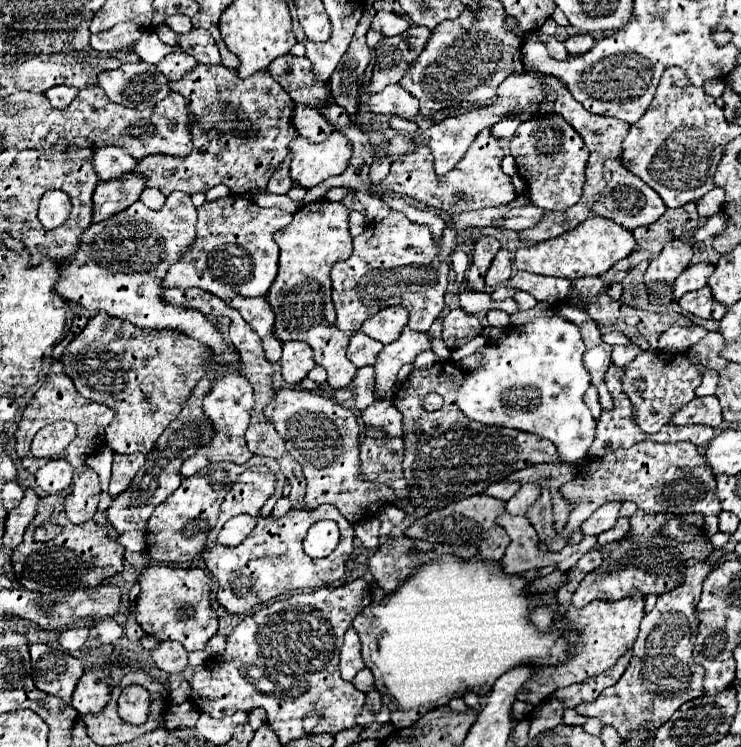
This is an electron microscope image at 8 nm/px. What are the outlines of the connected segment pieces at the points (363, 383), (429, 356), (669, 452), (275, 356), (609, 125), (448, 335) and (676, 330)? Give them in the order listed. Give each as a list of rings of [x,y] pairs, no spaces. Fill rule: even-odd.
[[[371,366],[357,370],[357,376],[353,380],[353,392],[355,392],[355,408],[357,410],[363,410],[375,402],[375,398],[373,398],[373,368]]]
[[[425,350],[425,352],[421,352],[421,354],[415,358],[413,366],[419,368],[419,370],[423,370],[423,368],[429,368],[429,364],[435,364],[435,362],[439,362],[439,358],[435,356],[435,352],[433,352],[433,350]]]
[[[641,442],[631,446],[629,450],[621,448],[611,452],[603,458],[597,458],[589,464],[589,470],[581,470],[575,480],[567,482],[561,488],[561,494],[567,502],[573,504],[569,522],[561,534],[547,534],[547,512],[551,512],[551,496],[547,490],[541,490],[539,500],[527,510],[527,518],[537,530],[539,538],[547,544],[551,552],[559,552],[567,546],[567,538],[573,530],[577,530],[597,508],[607,502],[631,500],[641,510],[647,512],[671,512],[677,516],[683,514],[705,514],[705,516],[719,516],[721,504],[715,496],[715,476],[711,468],[707,468],[703,456],[699,454],[697,446],[691,442],[679,444],[659,444],[659,442]]]
[[[267,336],[263,338],[263,350],[265,350],[265,356],[269,362],[279,362],[281,358],[281,342],[275,340],[275,336]]]
[[[547,76],[545,86],[549,86],[557,94],[555,112],[561,114],[567,122],[571,122],[571,126],[579,132],[585,146],[589,148],[589,162],[587,162],[587,172],[585,172],[587,180],[585,180],[585,186],[583,186],[583,196],[575,206],[571,206],[565,212],[545,212],[543,220],[535,228],[519,232],[521,238],[529,240],[529,242],[541,242],[541,240],[547,240],[547,238],[555,238],[555,236],[565,234],[567,230],[577,228],[583,220],[595,218],[595,216],[609,218],[609,220],[617,222],[619,226],[623,226],[627,230],[647,226],[647,224],[655,222],[659,216],[663,216],[667,206],[663,204],[659,194],[655,194],[655,190],[649,188],[643,180],[639,180],[637,176],[627,172],[627,168],[619,160],[621,140],[627,136],[629,126],[623,120],[605,118],[605,116],[597,116],[597,114],[587,112],[571,96],[571,92],[567,92],[565,84],[555,76]]]
[[[461,308],[447,312],[443,318],[443,340],[451,350],[465,344],[469,336],[473,338],[475,334],[481,334],[481,332],[483,332],[483,326],[479,318],[473,314],[467,314]]]
[[[673,326],[673,328],[665,330],[663,336],[659,338],[659,350],[661,352],[687,352],[705,334],[707,334],[707,330],[701,326],[689,326],[689,328]]]

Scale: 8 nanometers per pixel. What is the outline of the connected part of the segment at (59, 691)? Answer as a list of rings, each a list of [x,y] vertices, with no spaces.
[[[31,644],[29,652],[35,686],[41,692],[59,696],[63,702],[71,704],[75,684],[83,676],[83,664],[71,654],[47,644]]]

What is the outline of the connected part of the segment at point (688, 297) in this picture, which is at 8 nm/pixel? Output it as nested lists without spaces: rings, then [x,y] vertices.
[[[705,286],[699,292],[689,292],[679,300],[679,306],[699,318],[711,318],[711,308],[713,308],[713,296],[711,288]]]

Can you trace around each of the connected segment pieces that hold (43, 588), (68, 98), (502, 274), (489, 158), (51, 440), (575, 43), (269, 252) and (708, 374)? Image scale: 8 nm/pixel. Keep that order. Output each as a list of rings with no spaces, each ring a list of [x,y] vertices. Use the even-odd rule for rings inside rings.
[[[105,516],[103,522],[89,520],[89,522],[79,524],[79,526],[67,522],[63,526],[63,532],[57,538],[49,540],[49,542],[35,542],[33,540],[33,530],[35,530],[35,526],[29,524],[23,542],[13,550],[13,556],[11,556],[11,562],[13,562],[13,568],[15,568],[15,578],[17,578],[17,582],[25,590],[31,590],[31,592],[51,592],[51,590],[95,588],[95,586],[103,584],[105,580],[113,578],[115,574],[119,574],[123,570],[125,548],[119,544],[119,540],[117,540],[119,532],[115,532],[115,528],[111,528],[111,522],[107,520],[107,516]]]
[[[55,86],[55,88],[49,88],[45,92],[45,96],[49,98],[53,108],[67,108],[75,100],[77,94],[79,94],[79,90],[77,88],[69,88],[69,86]]]
[[[501,248],[501,250],[495,254],[495,258],[493,258],[493,262],[491,262],[491,266],[489,266],[487,274],[485,274],[485,284],[495,288],[495,286],[505,284],[511,276],[513,276],[511,252],[505,250],[505,248]]]
[[[483,130],[475,138],[471,148],[465,152],[463,160],[459,164],[455,164],[455,168],[451,172],[447,172],[445,176],[435,174],[431,150],[427,146],[419,146],[415,152],[395,158],[387,178],[381,184],[369,182],[369,188],[371,188],[371,192],[377,192],[377,194],[409,196],[409,198],[413,198],[429,208],[441,210],[449,216],[453,216],[457,212],[467,212],[467,210],[481,210],[487,206],[501,206],[501,204],[509,204],[517,196],[515,188],[511,186],[511,178],[501,170],[503,156],[505,156],[505,152],[499,146],[499,140],[493,138],[489,130]],[[457,194],[465,194],[467,200],[457,198]]]
[[[55,422],[41,428],[31,444],[31,452],[37,458],[53,458],[61,454],[73,440],[75,426],[71,422]]]
[[[585,34],[585,36],[571,36],[565,40],[565,48],[569,54],[585,54],[591,46],[595,44],[593,36]]]
[[[235,194],[205,202],[199,206],[195,244],[183,252],[179,262],[171,264],[163,278],[163,288],[197,286],[223,300],[235,296],[265,296],[277,276],[279,260],[279,246],[273,240],[273,232],[285,228],[291,218],[285,210],[259,208],[251,198]]]
[[[701,366],[701,370],[703,370],[705,374],[703,374],[703,382],[701,382],[700,386],[695,391],[696,397],[715,395],[719,382],[719,375],[713,370],[703,368],[703,366]]]

